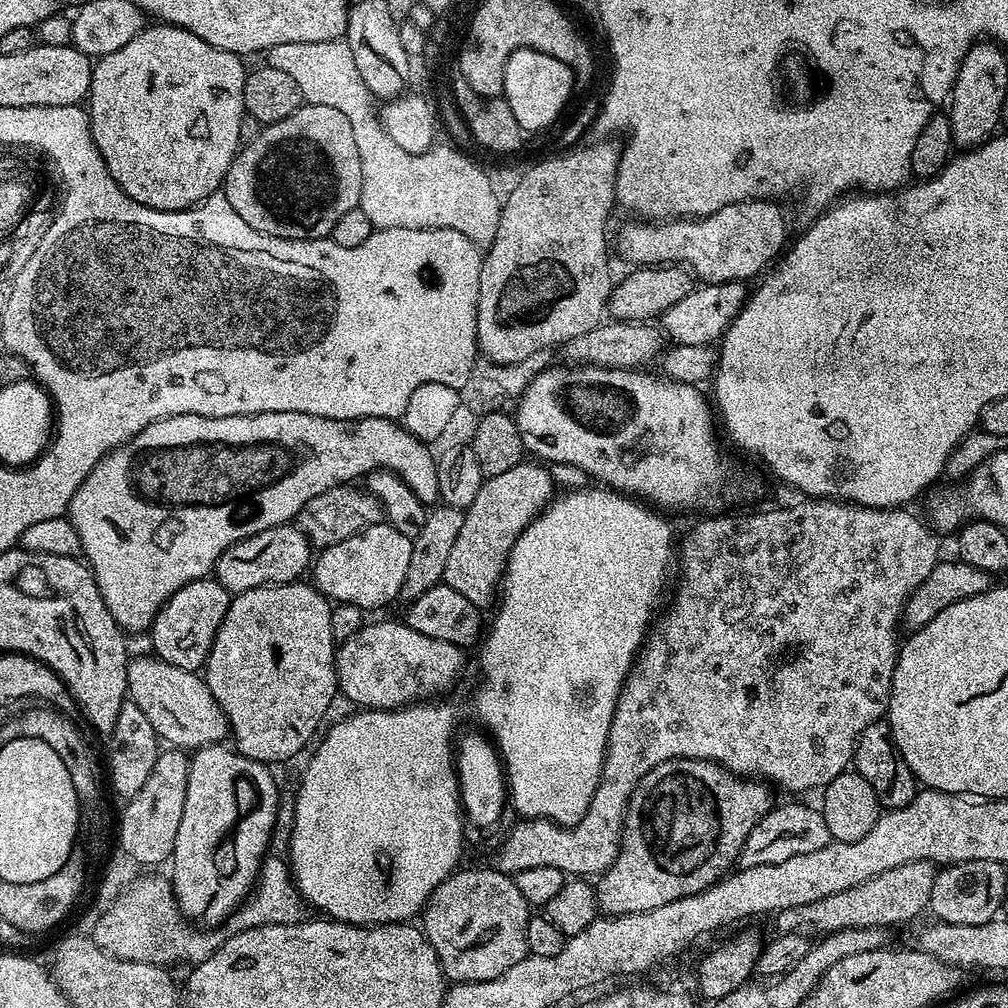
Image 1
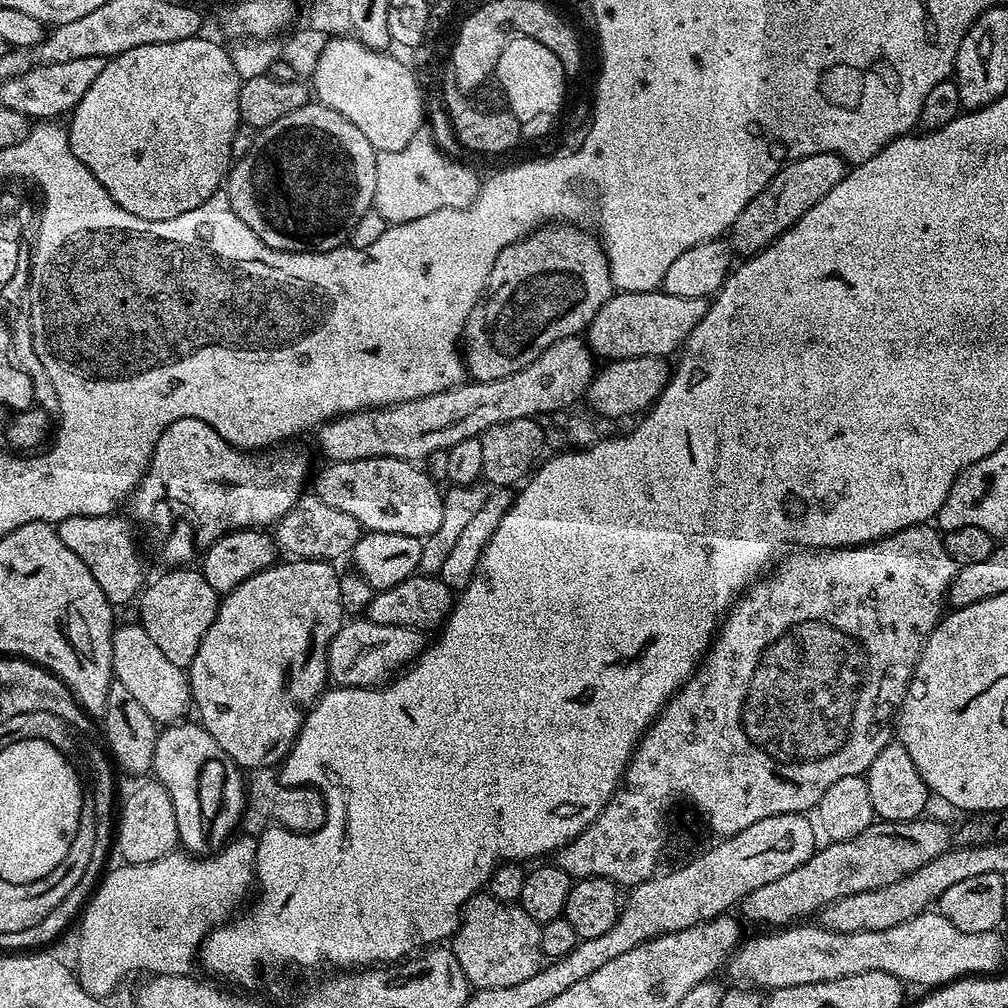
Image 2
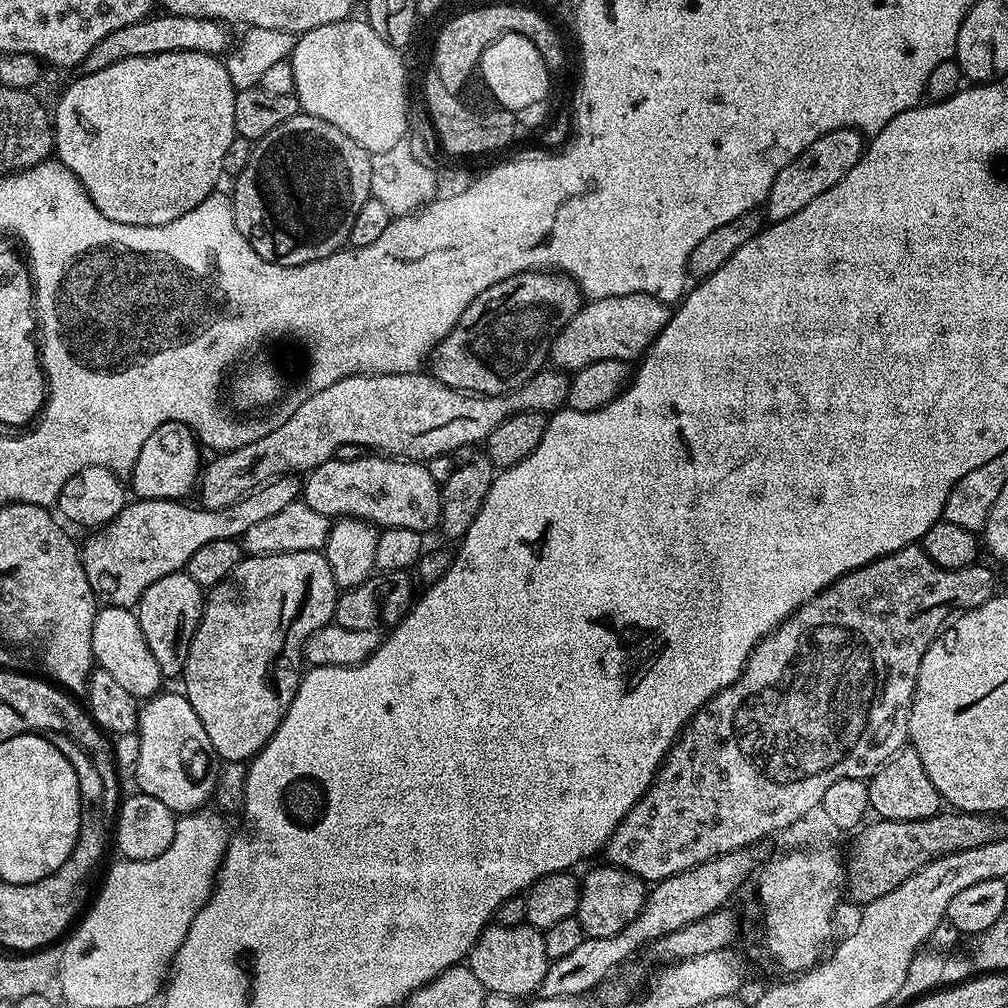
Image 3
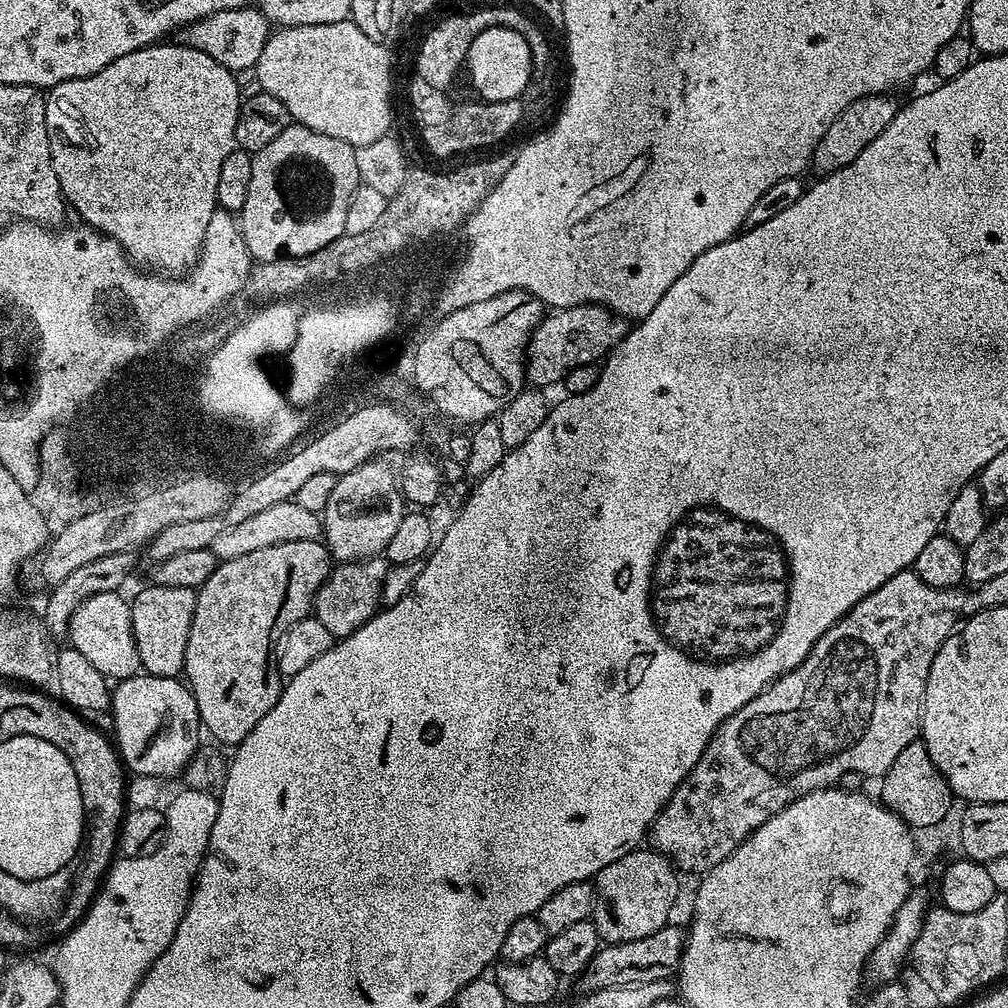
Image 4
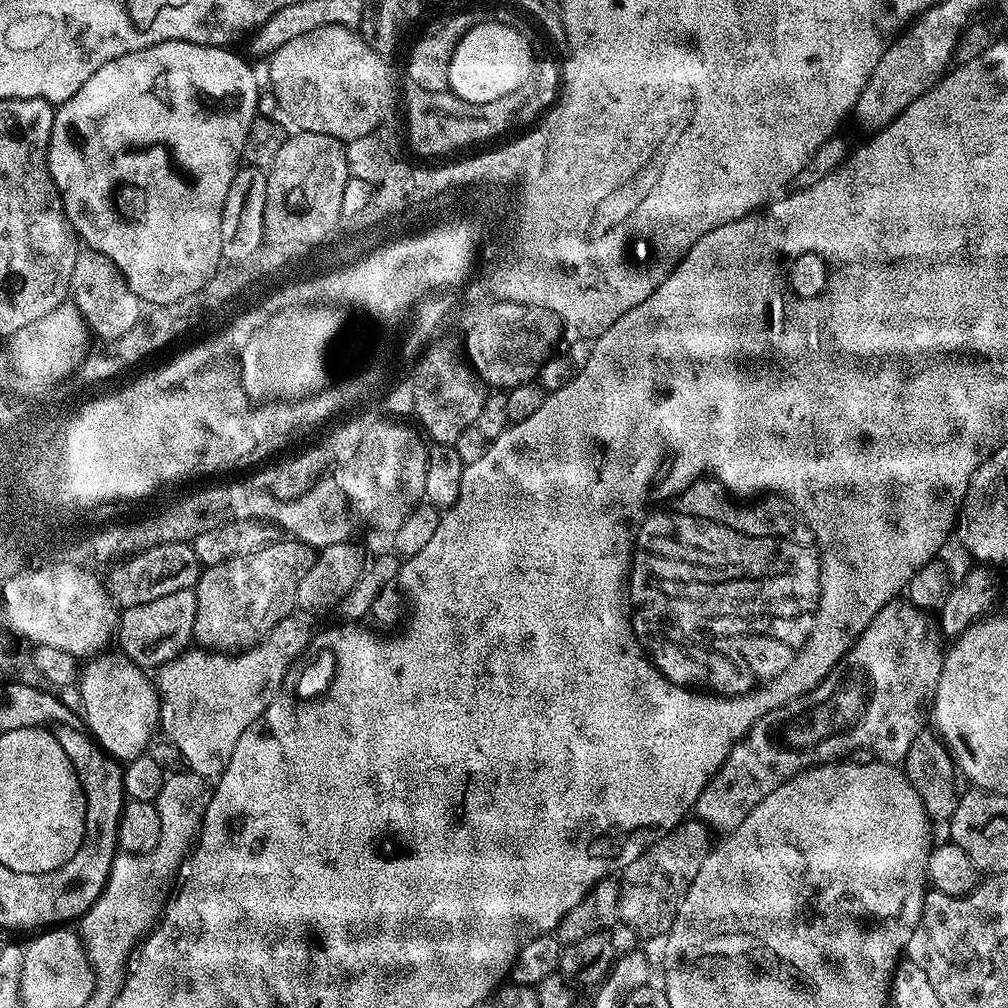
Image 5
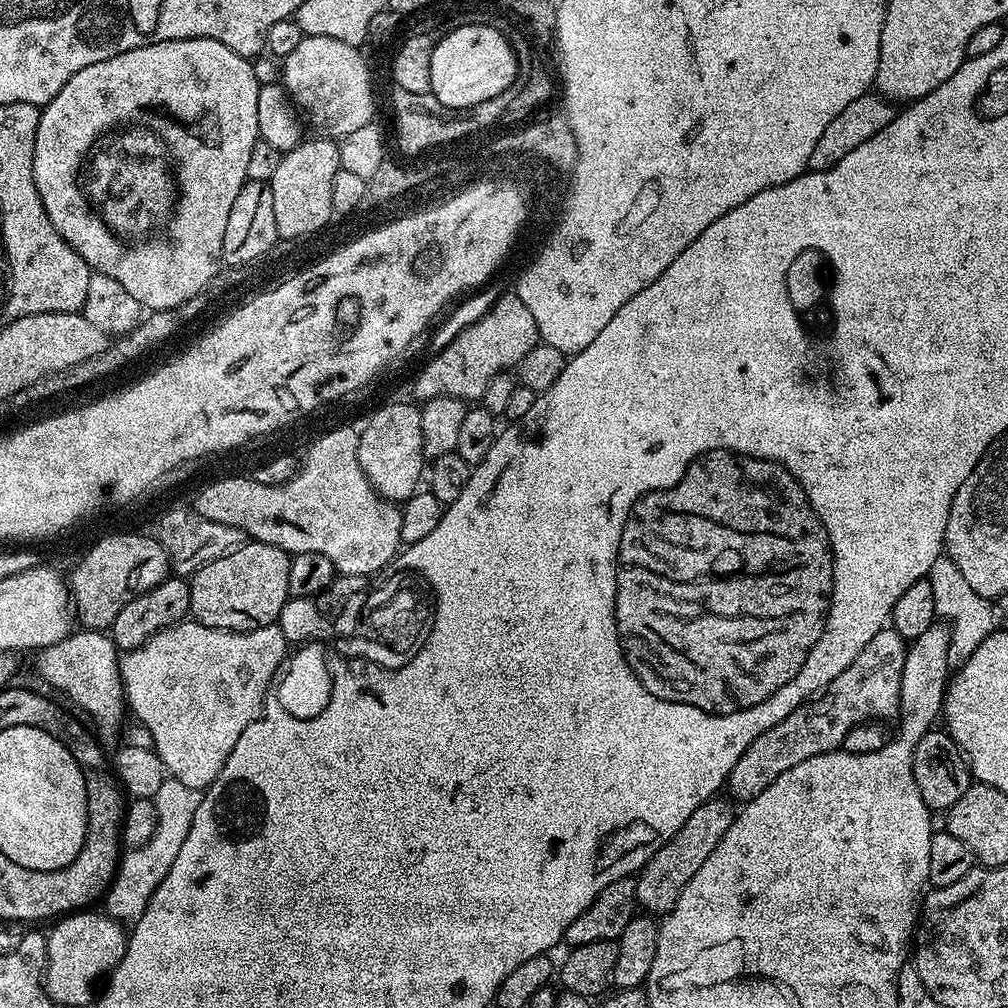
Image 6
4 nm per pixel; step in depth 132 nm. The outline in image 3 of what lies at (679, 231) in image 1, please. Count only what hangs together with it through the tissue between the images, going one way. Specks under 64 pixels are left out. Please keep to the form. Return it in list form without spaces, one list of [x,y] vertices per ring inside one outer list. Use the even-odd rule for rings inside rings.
[[[839,128],[818,138],[818,142],[814,142],[814,146],[810,146],[801,156],[794,158],[790,166],[782,166],[782,170],[778,170],[778,178],[774,178],[774,186],[766,201],[767,219],[775,222],[790,218],[790,214],[798,214],[802,206],[814,202],[818,194],[826,194],[830,186],[842,182],[842,178],[850,174],[850,170],[859,162],[865,147],[865,137],[855,128]]]

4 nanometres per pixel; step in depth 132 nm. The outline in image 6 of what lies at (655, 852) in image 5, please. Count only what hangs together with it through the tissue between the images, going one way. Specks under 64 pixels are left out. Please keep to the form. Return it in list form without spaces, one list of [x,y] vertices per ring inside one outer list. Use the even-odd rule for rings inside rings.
[[[713,798],[707,800],[678,830],[678,834],[666,846],[662,846],[640,869],[635,877],[636,881],[636,902],[645,913],[667,914],[672,911],[673,906],[678,902],[686,882],[694,878],[694,873],[698,871],[698,866],[710,858],[710,850],[718,846],[722,834],[730,830],[734,819],[734,804],[731,799]]]

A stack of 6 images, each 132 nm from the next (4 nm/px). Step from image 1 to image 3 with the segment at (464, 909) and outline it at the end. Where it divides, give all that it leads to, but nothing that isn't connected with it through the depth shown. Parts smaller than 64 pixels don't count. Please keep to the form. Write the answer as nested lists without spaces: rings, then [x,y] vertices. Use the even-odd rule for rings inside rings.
[[[499,922],[493,923],[484,929],[484,933],[478,937],[476,945],[472,947],[466,957],[466,967],[474,974],[474,978],[478,978],[478,982],[482,982],[485,993],[510,994],[517,998],[528,998],[539,993],[542,978],[546,978],[549,963],[543,931],[533,928],[527,923],[519,924],[513,928],[502,926]]]

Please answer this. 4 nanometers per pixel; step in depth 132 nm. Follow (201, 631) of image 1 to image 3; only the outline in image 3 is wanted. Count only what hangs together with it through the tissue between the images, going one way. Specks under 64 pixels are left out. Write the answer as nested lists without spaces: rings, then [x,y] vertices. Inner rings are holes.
[[[187,571],[166,574],[166,578],[158,578],[146,594],[142,594],[134,611],[142,626],[142,634],[146,638],[146,646],[150,646],[150,654],[154,654],[154,662],[158,662],[161,677],[183,677],[186,658],[190,654],[190,642],[194,638],[194,630],[198,630],[200,615],[206,599],[205,589],[190,578]]]

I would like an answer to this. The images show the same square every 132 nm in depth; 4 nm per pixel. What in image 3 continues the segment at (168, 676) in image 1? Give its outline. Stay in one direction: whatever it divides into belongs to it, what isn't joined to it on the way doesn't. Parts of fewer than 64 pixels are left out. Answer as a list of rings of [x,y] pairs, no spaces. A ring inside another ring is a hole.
[[[101,607],[96,613],[92,631],[92,649],[96,664],[105,668],[124,689],[130,690],[132,696],[147,698],[161,691],[162,677],[158,662],[154,662],[154,654],[150,654],[150,646],[146,646],[142,626],[133,609]]]

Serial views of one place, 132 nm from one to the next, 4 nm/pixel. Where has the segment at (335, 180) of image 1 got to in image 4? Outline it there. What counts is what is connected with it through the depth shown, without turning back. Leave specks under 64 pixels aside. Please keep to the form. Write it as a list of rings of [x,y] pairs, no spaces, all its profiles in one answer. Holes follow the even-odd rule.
[[[292,122],[286,130],[282,130],[282,134],[278,134],[278,138],[274,138],[274,142],[255,152],[252,162],[250,186],[245,204],[238,213],[238,223],[240,237],[246,242],[248,255],[253,261],[313,254],[344,235],[346,209],[350,207],[350,198],[354,198],[354,190],[360,184],[356,149],[351,144]]]

